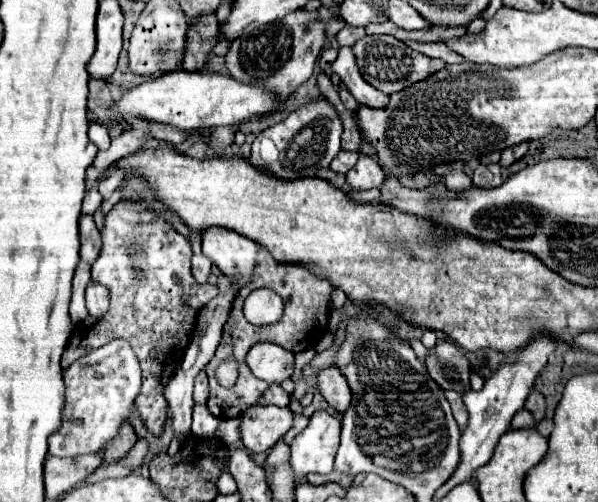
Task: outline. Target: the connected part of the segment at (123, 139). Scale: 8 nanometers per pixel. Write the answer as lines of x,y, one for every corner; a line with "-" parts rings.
138,129
124,131
116,139
112,139
112,145
106,151
98,151
98,155
94,159
94,167
102,173
104,169
108,169
108,165
114,165
122,157
136,153
144,145
146,139
148,139
148,135
144,131
138,131

